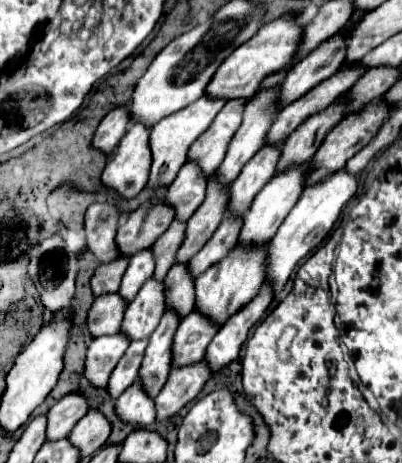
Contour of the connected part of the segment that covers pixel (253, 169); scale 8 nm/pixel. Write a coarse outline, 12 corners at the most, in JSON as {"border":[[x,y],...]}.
{"border":[[281,144],[263,146],[229,190],[229,212],[243,214],[275,176]]}

